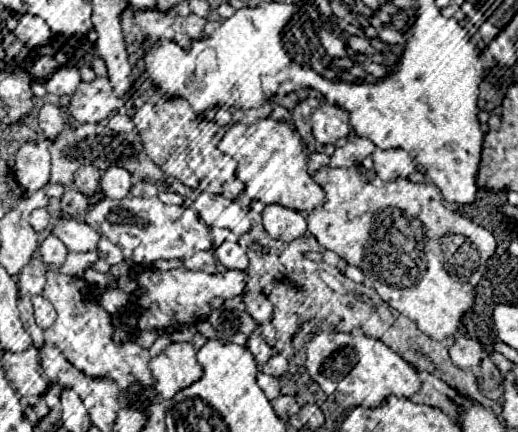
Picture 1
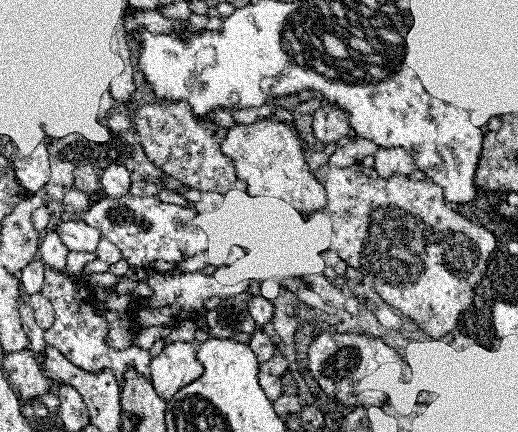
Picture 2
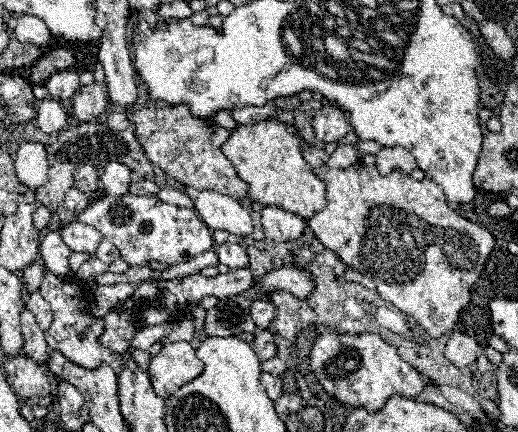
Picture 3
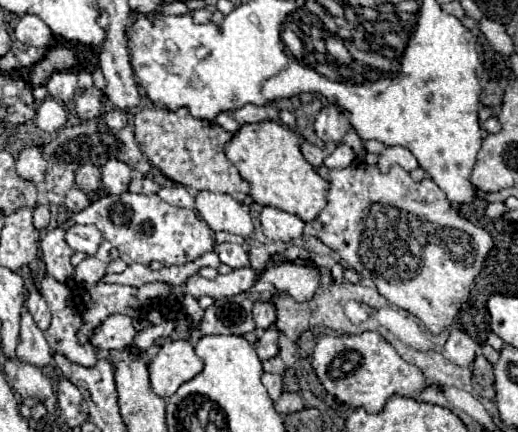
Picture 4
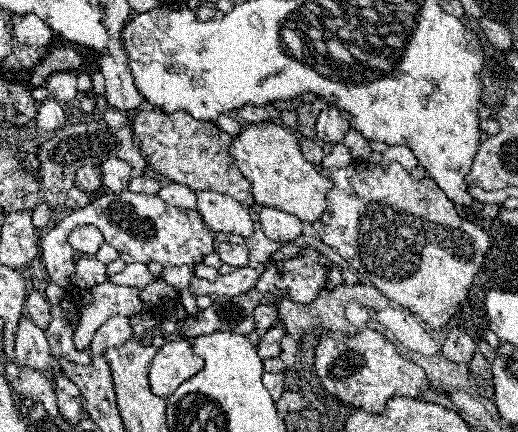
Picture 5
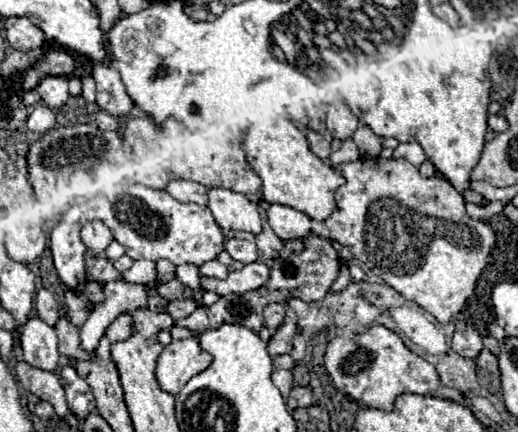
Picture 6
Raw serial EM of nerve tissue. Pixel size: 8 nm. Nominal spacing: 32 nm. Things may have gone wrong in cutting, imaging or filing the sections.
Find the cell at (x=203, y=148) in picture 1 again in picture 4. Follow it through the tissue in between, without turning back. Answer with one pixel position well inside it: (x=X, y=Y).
(x=191, y=152)

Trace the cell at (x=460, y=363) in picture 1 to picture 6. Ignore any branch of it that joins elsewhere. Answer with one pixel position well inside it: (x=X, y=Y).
(x=467, y=342)

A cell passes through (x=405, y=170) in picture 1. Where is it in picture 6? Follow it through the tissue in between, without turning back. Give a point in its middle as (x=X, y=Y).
(x=413, y=152)

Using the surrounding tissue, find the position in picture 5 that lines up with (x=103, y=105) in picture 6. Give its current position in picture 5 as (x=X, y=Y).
(x=112, y=102)

